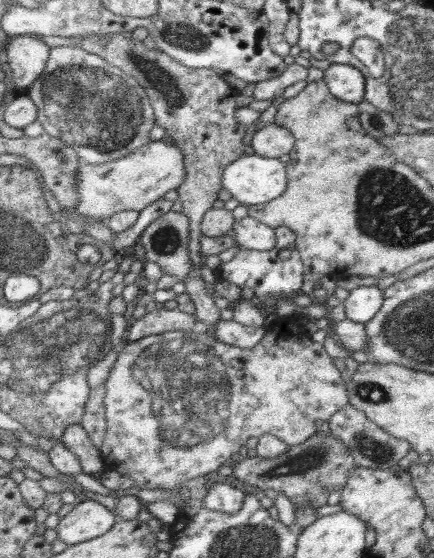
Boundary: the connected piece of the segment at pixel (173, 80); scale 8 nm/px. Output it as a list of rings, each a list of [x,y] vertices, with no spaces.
[[[124,32],[109,39],[98,40],[87,36],[71,41],[79,44],[82,50],[97,54],[112,66],[117,66],[138,82],[150,99],[156,125],[165,128],[173,138],[171,144],[181,148],[185,156],[185,177],[177,187],[177,194],[182,204],[181,212],[189,217],[189,257],[193,261],[193,270],[184,284],[190,300],[195,303],[196,312],[193,316],[207,326],[209,336],[215,337],[215,324],[221,320],[221,314],[213,302],[210,287],[201,278],[205,256],[201,254],[199,244],[202,235],[200,226],[204,214],[218,199],[217,192],[223,188],[221,181],[227,166],[254,153],[252,146],[243,142],[247,126],[235,119],[238,109],[236,98],[240,92],[231,88],[213,69],[186,68],[161,50],[149,50],[143,42],[134,41],[130,36],[131,32]]]

